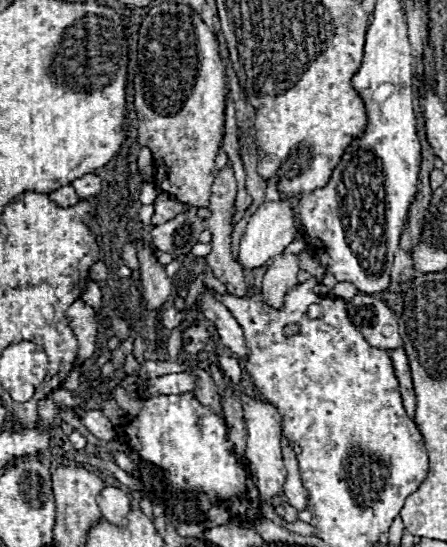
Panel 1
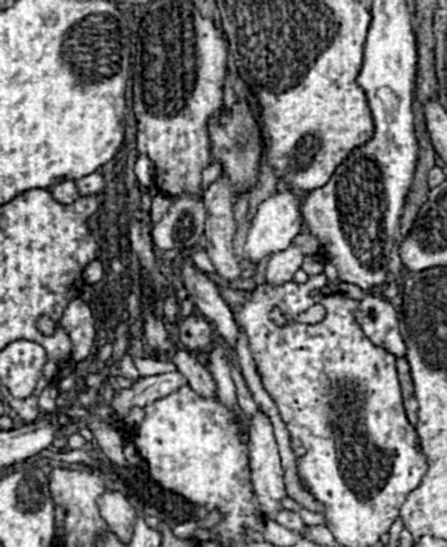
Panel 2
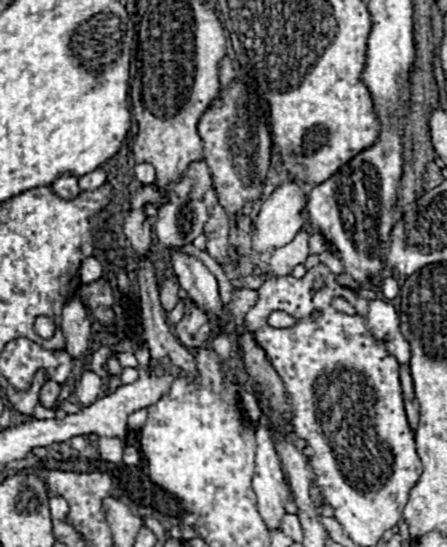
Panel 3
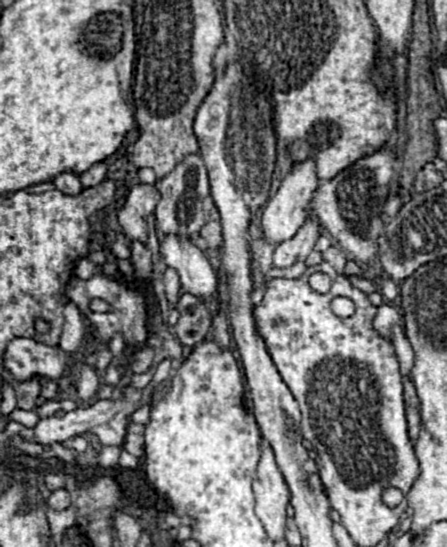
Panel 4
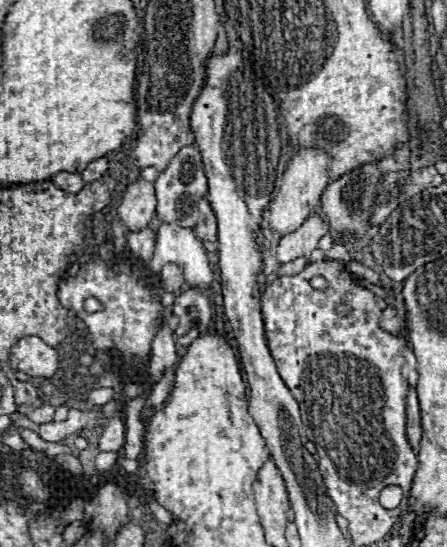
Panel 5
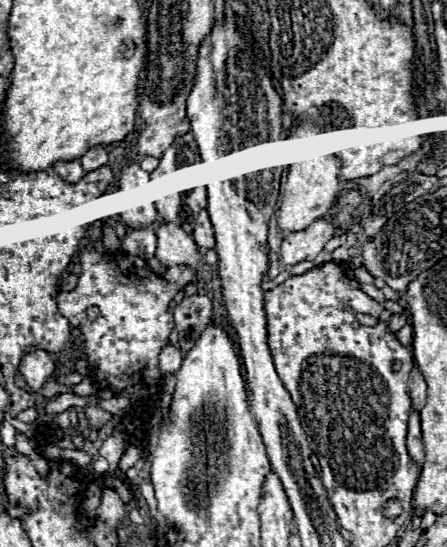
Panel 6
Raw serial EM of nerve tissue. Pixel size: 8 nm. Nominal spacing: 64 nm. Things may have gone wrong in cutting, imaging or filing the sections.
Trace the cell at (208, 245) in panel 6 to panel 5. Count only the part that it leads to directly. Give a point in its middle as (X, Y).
(207, 230)

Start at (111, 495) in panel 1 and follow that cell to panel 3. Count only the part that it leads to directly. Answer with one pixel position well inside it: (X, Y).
(125, 524)

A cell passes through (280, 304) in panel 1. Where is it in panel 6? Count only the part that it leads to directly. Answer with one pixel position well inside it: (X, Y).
(299, 247)

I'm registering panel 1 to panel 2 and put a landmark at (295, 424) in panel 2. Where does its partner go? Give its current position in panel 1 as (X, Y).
(295, 424)

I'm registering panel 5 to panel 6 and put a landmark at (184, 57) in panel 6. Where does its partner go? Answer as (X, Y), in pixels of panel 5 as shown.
(184, 60)

